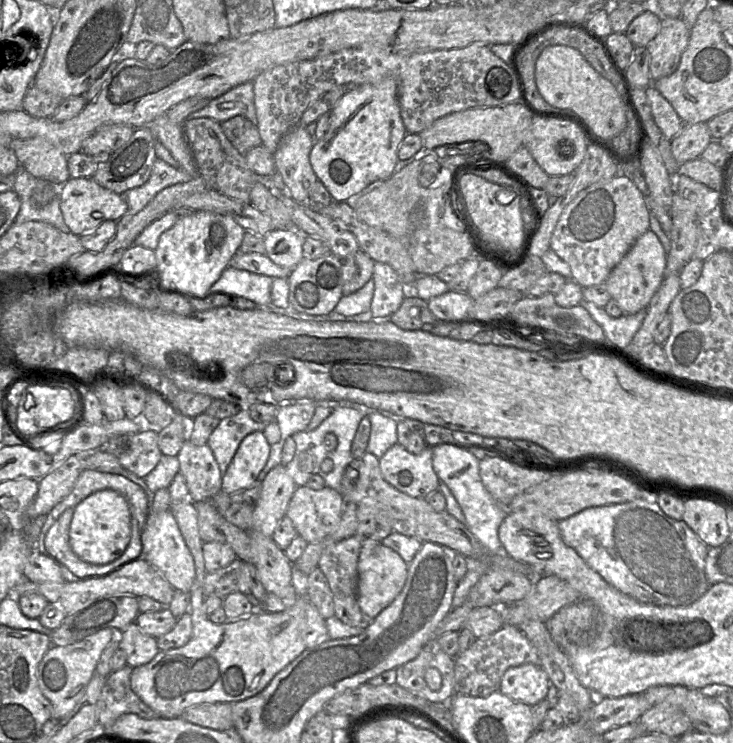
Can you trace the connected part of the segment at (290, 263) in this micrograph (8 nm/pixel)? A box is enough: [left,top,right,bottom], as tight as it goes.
[264,229,304,269]

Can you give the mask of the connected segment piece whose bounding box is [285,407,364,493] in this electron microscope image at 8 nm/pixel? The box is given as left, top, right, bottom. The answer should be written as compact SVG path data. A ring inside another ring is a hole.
M333 408L331 414L317 428L312 431L297 432L293 435L296 443L296 451L294 458L285 467L288 475L298 487L305 486L313 474L320 474L324 479L326 487L342 493L342 476L346 467L353 460L351 445L363 417L360 411L353 408ZM305 451L309 452L314 459L314 466L311 472L302 471L299 467L300 454ZM325 459L330 459L333 462L333 468L329 472L321 470L321 464Z

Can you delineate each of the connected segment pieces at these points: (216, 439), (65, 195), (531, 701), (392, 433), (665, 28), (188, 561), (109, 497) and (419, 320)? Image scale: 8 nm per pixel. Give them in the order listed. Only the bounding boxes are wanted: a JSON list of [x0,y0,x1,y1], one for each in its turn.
[[207,410,269,476],[59,177,128,236],[499,663,550,707],[367,413,398,459],[646,17,690,81],[141,509,196,592],[69,489,130,565],[389,295,438,330]]

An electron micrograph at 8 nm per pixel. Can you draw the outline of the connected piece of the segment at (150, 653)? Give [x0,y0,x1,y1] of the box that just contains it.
[117,623,159,668]

